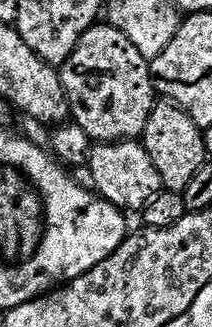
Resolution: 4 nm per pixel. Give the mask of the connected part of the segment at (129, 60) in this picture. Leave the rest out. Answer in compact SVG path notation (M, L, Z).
M104 20L86 28L82 36L78 36L70 56L59 63L71 121L78 123L93 143L139 139L154 101L148 63L149 59L144 58L118 28Z

